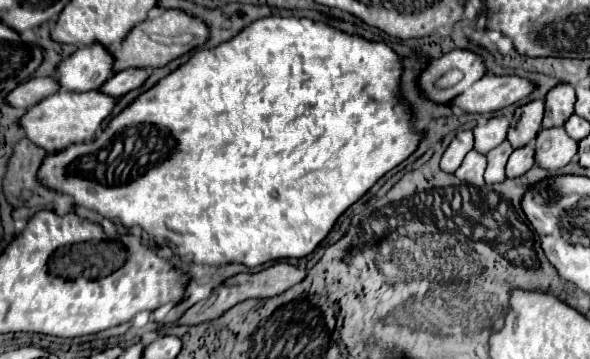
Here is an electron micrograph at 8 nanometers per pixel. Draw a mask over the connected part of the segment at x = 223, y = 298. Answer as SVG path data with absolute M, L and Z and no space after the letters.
M278 262L274 266L268 266L264 268L262 272L256 272L256 274L236 274L232 278L228 278L226 282L222 282L218 288L214 288L214 292L196 302L194 306L190 306L184 316L178 320L178 324L200 324L200 322L206 322L206 320L214 320L218 316L222 316L228 308L232 308L234 304L242 302L242 300L248 300L248 298L268 298L268 296L276 296L276 294L282 294L284 290L288 290L290 286L294 286L298 280L296 278L304 278L306 276L306 270L302 268L296 268L288 262Z

